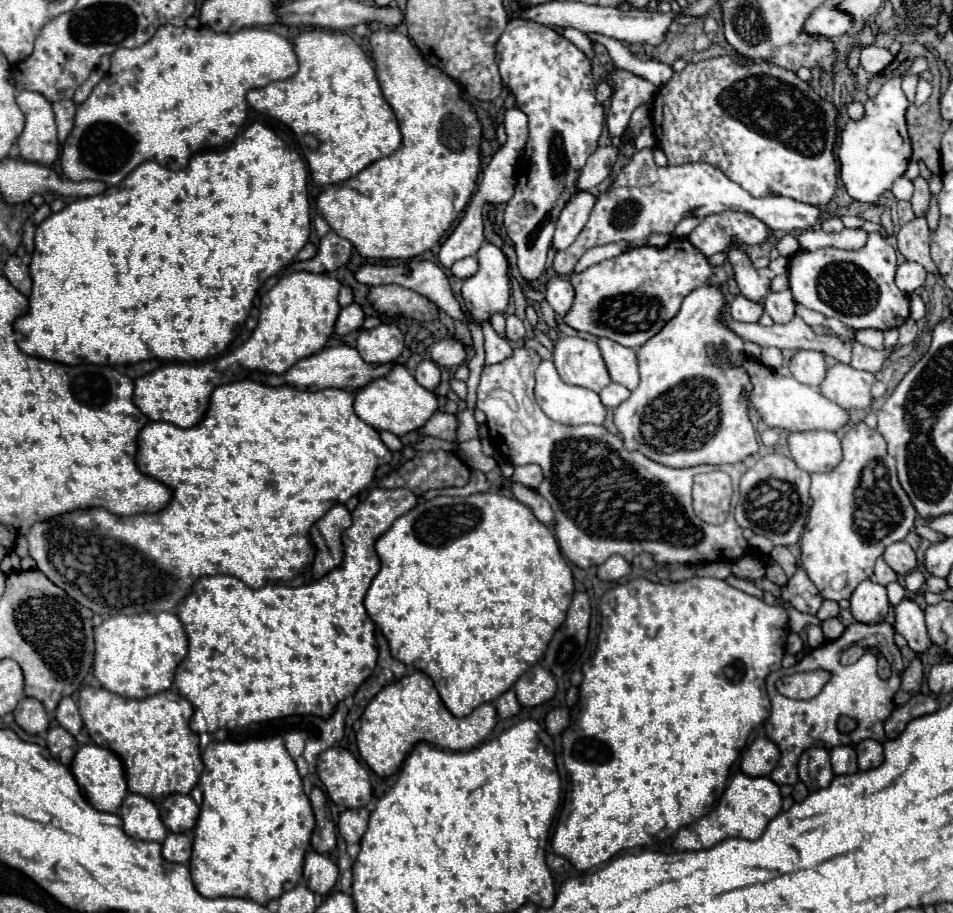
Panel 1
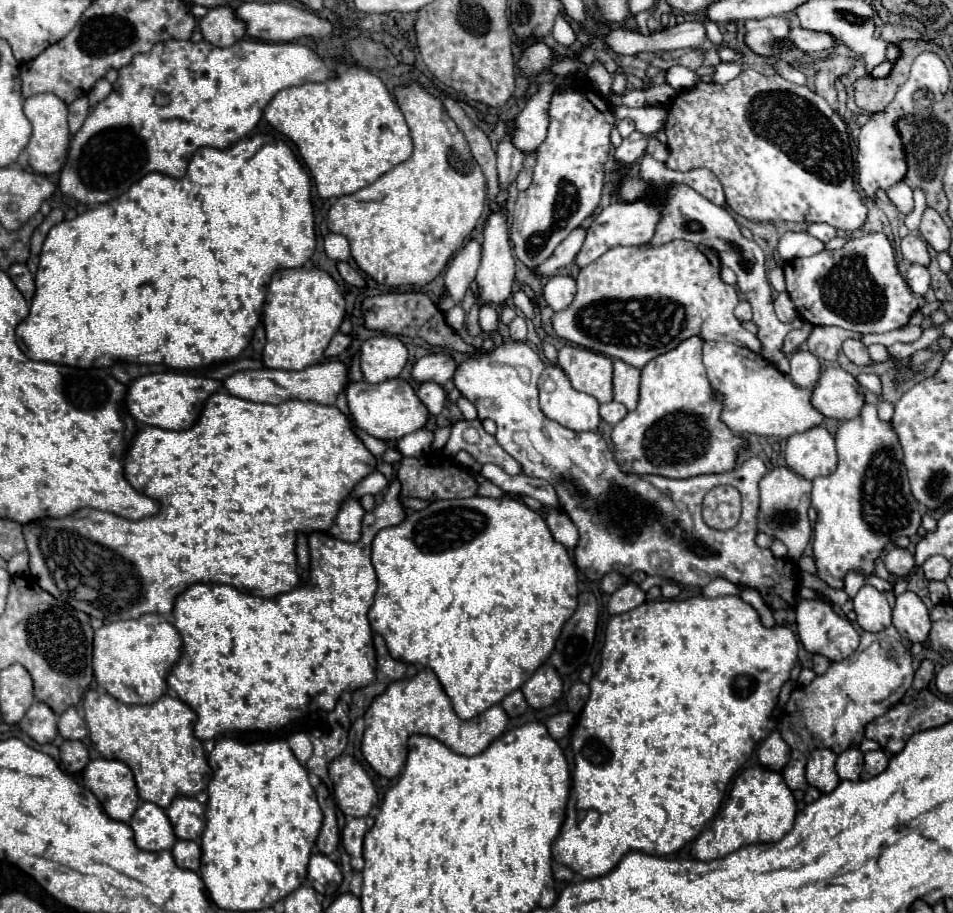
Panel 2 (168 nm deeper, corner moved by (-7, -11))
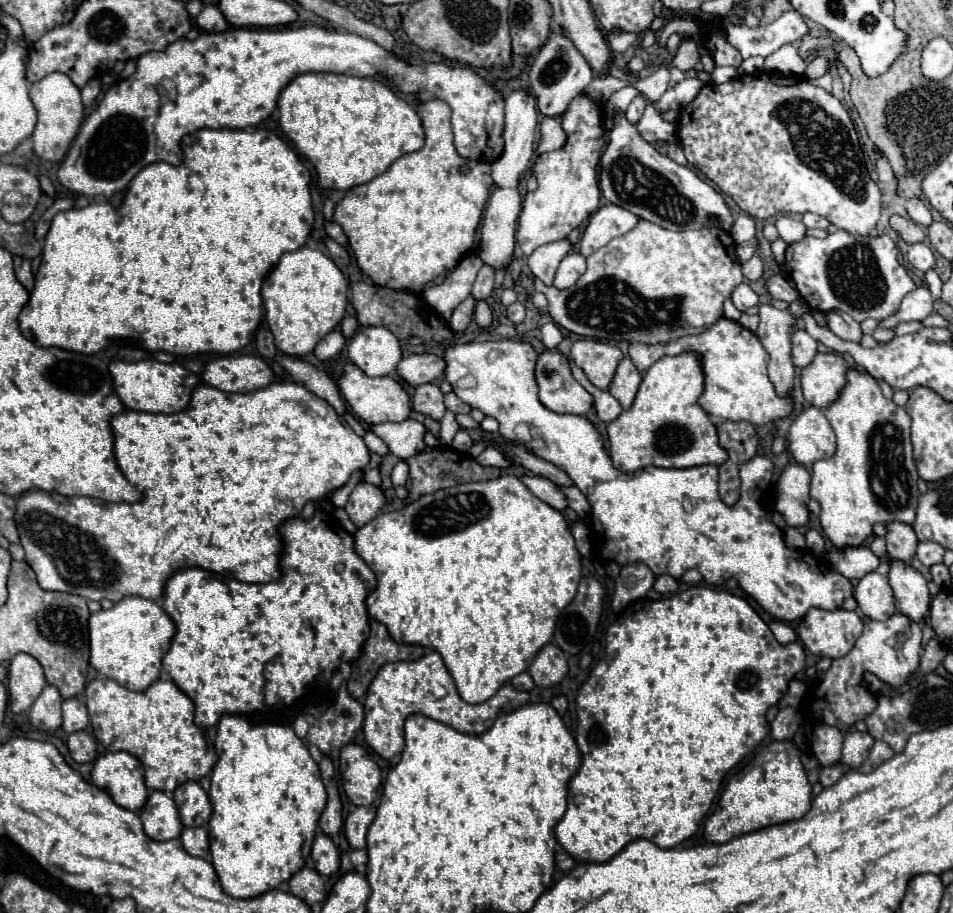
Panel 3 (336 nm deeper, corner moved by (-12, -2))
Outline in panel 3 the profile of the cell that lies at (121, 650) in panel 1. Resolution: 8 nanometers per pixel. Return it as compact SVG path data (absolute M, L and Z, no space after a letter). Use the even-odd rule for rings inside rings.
M124 598L110 610L90 616L90 664L104 676L130 690L146 690L160 678L162 658L170 650L176 626L172 618L146 598Z

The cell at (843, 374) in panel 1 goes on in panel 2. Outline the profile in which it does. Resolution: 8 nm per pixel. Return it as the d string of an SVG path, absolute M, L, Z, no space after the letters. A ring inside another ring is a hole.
M841 367L823 369L811 393L813 407L829 419L853 419L863 407L863 389L853 375Z

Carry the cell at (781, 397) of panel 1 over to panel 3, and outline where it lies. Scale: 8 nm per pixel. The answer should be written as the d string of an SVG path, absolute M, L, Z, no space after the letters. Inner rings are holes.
M720 318L714 326L710 326L706 332L696 336L678 338L674 342L658 344L658 346L642 346L638 342L630 344L630 358L638 366L640 372L646 372L658 358L666 354L680 354L684 350L694 350L702 358L702 370L704 370L704 392L700 396L700 406L714 418L714 420L746 420L756 426L770 424L774 420L786 418L794 410L794 398L792 394L780 396L774 390L774 384L768 378L768 360L764 346L758 342L758 338L742 328L738 322L732 322L728 318Z

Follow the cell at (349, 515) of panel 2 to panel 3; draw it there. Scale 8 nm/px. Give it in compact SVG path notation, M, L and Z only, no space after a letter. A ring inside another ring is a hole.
M360 482L352 490L344 510L350 516L350 520L362 520L362 526L364 526L382 510L384 502L386 500L384 500L384 494L380 488L368 484L368 482Z

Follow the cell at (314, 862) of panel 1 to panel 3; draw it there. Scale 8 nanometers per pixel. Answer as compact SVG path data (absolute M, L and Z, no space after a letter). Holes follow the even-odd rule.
M318 834L314 844L312 844L312 860L316 870L322 876L332 876L338 872L340 868L340 856L336 846L332 844L330 838L326 838L326 834Z

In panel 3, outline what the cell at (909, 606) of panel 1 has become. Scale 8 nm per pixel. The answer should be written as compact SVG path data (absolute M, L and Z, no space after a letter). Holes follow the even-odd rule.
M894 560L888 580L894 590L896 610L908 616L912 622L924 620L930 610L930 592L924 576L912 566Z

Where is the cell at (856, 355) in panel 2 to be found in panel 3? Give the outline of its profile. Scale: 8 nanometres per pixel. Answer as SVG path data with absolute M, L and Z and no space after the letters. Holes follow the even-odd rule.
M834 310L834 314L824 314L828 320L828 328L840 336L842 340L850 340L850 342L860 342L862 340L862 330L860 324L854 322L848 314L842 314L840 310Z

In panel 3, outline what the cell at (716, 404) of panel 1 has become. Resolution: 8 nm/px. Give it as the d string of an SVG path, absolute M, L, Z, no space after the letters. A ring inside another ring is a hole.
M698 352L662 356L644 374L630 410L624 410L608 424L610 458L622 472L636 472L646 466L692 468L702 464L720 466L728 452L718 444L718 430L708 412L698 404L704 392L704 370Z

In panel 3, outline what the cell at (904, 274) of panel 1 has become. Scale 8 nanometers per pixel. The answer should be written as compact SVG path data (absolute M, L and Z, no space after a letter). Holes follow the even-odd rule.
M912 244L908 250L908 262L920 270L920 272L928 272L930 268L934 268L934 254L926 244Z

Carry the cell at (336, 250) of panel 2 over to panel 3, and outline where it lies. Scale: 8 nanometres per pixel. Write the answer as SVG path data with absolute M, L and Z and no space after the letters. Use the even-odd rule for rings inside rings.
M328 222L328 224L326 224L326 234L328 234L332 240L336 240L338 244L348 246L348 238L346 238L346 234L342 232L342 228L340 228L336 222Z

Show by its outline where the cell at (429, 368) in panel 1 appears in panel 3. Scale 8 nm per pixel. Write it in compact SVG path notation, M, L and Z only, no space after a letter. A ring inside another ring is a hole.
M428 382L428 384L416 386L416 392L414 392L412 400L414 400L414 410L416 412L422 412L422 414L426 414L434 420L442 420L442 416L446 412L446 406L444 406L444 394L438 388L438 384Z

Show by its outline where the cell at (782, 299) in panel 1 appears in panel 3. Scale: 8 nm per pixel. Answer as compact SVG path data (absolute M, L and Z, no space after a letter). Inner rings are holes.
M776 274L776 276L772 276L772 278L768 280L768 290L770 290L772 298L784 300L784 302L788 302L788 304L800 298L800 294L796 292L796 288L792 288L782 274Z

